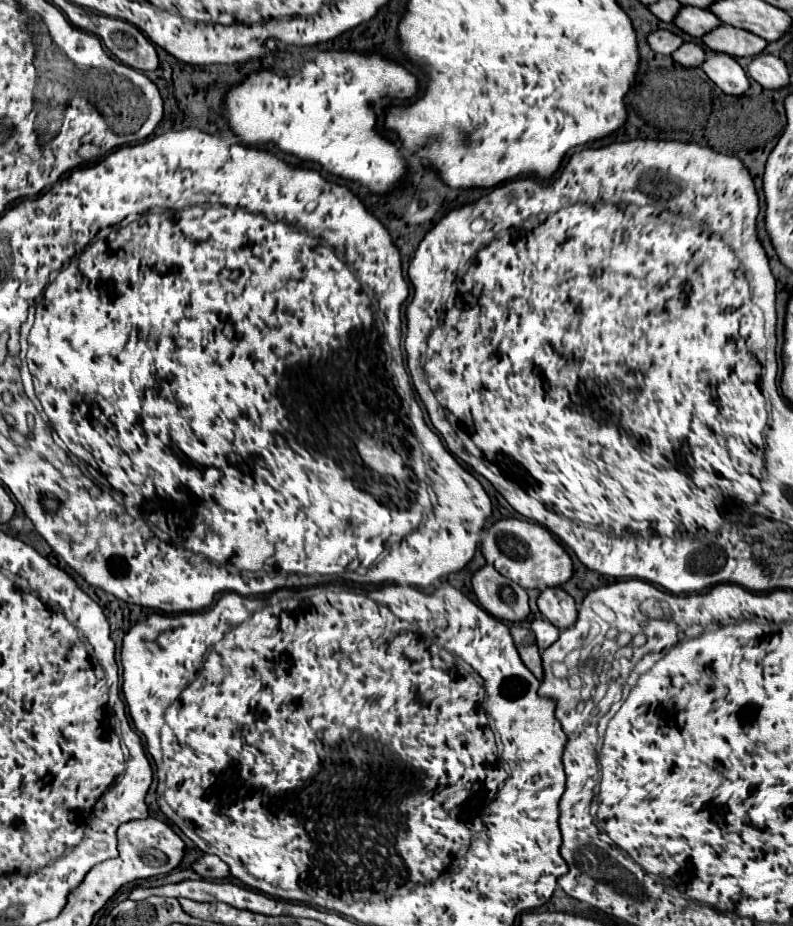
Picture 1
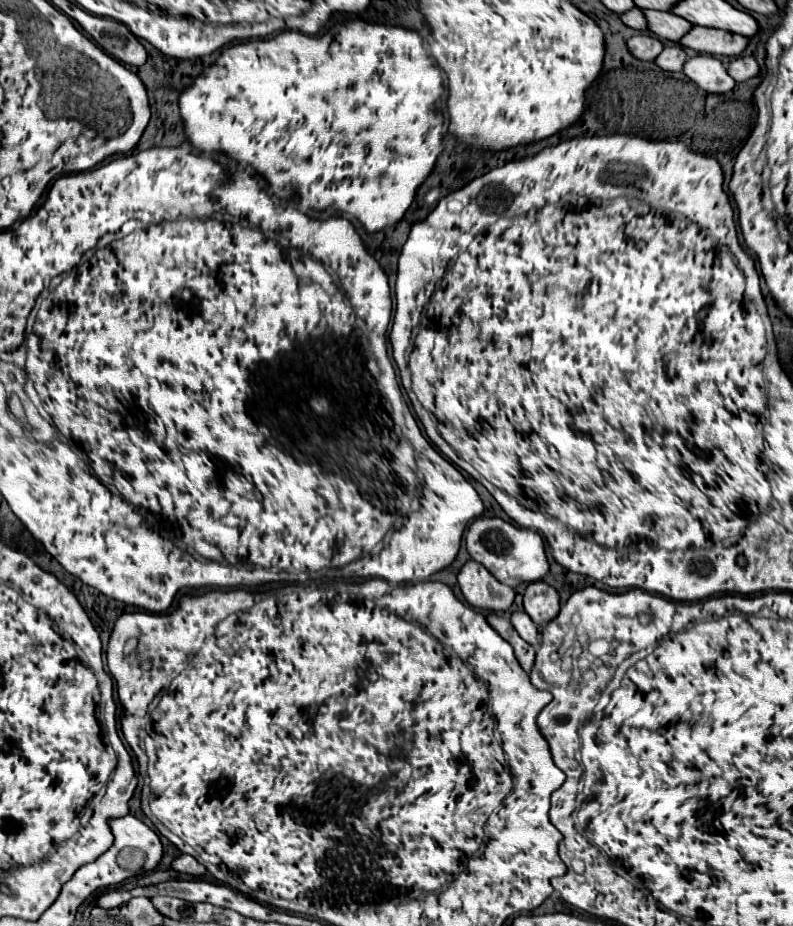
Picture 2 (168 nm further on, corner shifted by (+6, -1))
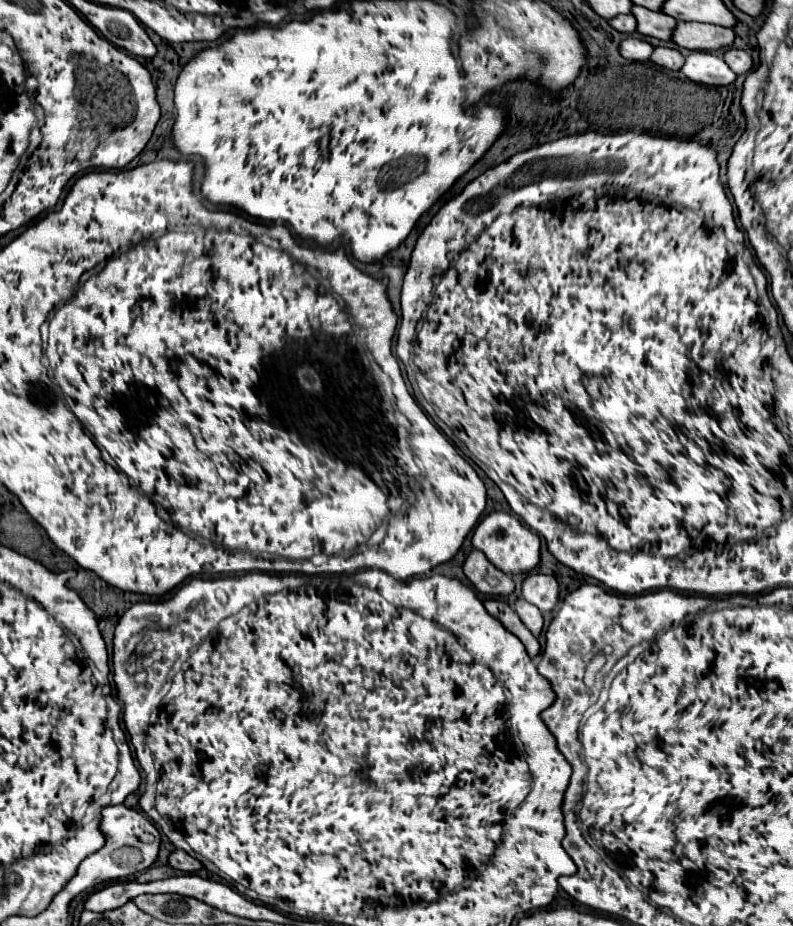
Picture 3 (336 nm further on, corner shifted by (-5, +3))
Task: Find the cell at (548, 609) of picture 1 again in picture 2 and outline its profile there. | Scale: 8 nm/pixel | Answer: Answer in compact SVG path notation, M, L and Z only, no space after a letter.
M534 581L526 587L524 609L540 627L548 625L560 611L560 595L544 581Z

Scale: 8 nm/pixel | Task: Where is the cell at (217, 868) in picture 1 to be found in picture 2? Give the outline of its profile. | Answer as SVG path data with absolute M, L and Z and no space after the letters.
M192 855L176 857L172 863L172 869L178 873L184 873L184 875L192 875L192 877L202 877L208 873L208 869L202 863L198 863Z

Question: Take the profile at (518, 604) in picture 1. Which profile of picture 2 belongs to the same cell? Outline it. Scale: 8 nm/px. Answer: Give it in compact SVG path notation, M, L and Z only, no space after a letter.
M468 561L458 573L464 599L482 611L506 613L514 603L514 589L500 583L484 565Z

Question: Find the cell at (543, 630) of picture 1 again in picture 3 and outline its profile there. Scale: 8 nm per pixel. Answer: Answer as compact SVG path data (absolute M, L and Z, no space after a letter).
M521 597L515 601L515 609L517 609L519 619L527 625L527 629L529 629L533 635L539 635L539 633L541 633L541 627L543 627L541 611L539 611L535 605L531 605L531 603L527 603L525 599L521 599Z

